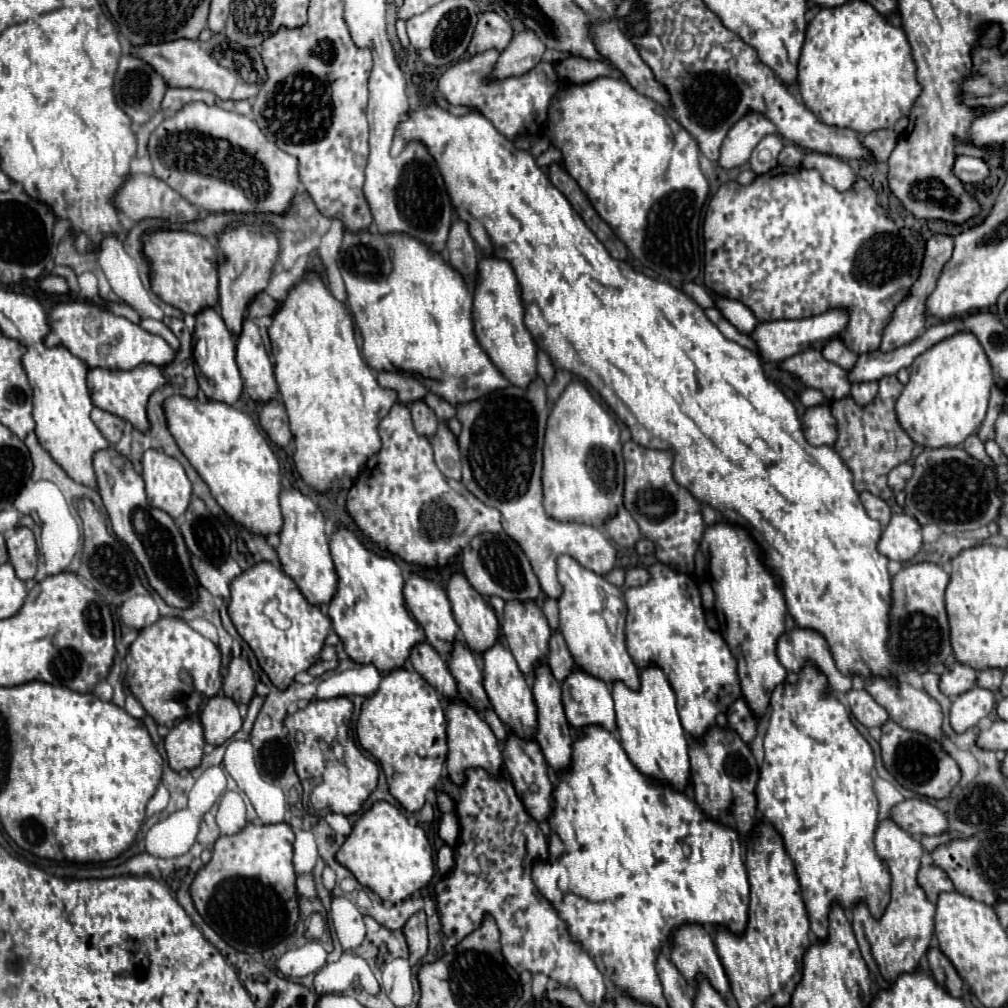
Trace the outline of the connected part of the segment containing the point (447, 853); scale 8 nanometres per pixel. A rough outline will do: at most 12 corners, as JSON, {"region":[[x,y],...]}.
{"region":[[450,847],[438,851],[436,869],[444,877],[454,867],[454,851]]}

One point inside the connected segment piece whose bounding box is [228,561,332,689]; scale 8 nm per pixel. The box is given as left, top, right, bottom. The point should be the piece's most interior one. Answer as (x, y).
(294, 646)

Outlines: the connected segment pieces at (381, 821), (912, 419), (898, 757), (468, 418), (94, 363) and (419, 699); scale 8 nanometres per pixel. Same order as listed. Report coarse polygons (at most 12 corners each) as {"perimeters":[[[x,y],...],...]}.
{"perimeters":[[[376,801],[336,853],[360,885],[398,903],[434,877],[432,847]],[[972,333],[910,367],[896,401],[916,445],[958,447],[986,417],[992,369]],[[882,725],[884,767],[902,787],[950,797],[958,763],[922,733]],[[542,379],[456,405],[462,483],[502,513],[546,597],[556,561],[602,577],[598,527],[544,513]],[[56,303],[44,343],[88,369],[166,367],[162,337],[92,303]],[[416,671],[384,675],[356,735],[410,813],[442,779],[444,707]]]}

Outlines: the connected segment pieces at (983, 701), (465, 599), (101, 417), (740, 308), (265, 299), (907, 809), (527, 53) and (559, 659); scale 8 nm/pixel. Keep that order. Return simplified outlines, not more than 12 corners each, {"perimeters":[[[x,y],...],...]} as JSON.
{"perimeters":[[[982,687],[958,695],[950,707],[956,733],[988,717],[996,699]],[[464,575],[448,581],[454,619],[472,653],[500,641],[494,609]],[[94,407],[92,421],[116,445],[124,431],[120,417]],[[716,299],[720,313],[750,335],[758,325],[754,313],[740,301]],[[260,293],[248,307],[248,317],[274,317],[280,301]],[[922,799],[894,805],[890,819],[910,835],[940,835],[946,815]],[[530,29],[514,35],[492,77],[522,75],[540,63],[546,45]],[[562,633],[550,639],[548,667],[556,681],[564,681],[574,669],[574,659]]]}

